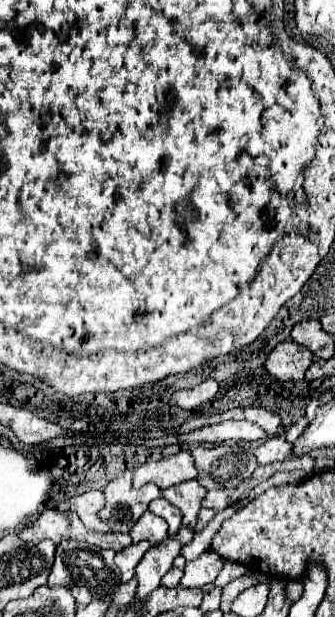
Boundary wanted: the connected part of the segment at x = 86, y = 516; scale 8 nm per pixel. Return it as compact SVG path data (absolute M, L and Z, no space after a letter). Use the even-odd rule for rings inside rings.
M89 490L85 494L79 494L79 496L73 496L65 502L65 510L77 510L83 524L91 530L101 530L101 520L97 518L97 512L103 508L103 492L101 490Z

